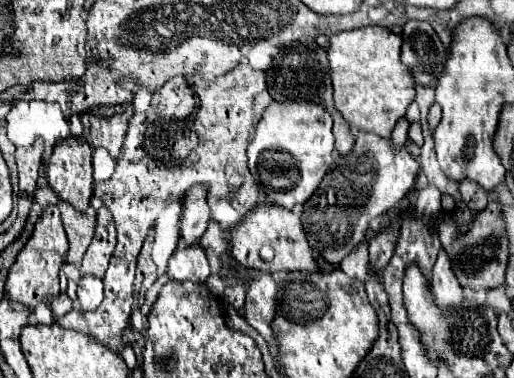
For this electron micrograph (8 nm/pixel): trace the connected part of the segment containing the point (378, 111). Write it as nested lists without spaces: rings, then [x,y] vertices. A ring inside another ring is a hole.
[[[367,26],[331,36],[327,54],[331,62],[333,100],[335,108],[353,128],[389,138],[397,120],[405,116],[415,96],[415,82],[409,68],[399,60],[401,44],[401,36],[383,26]]]

